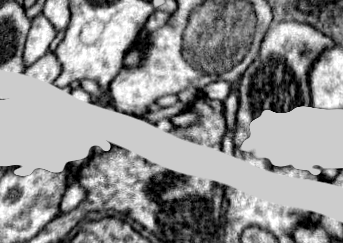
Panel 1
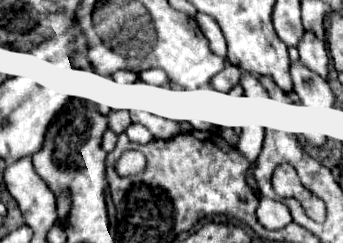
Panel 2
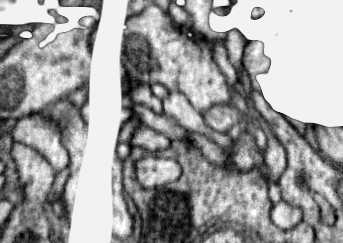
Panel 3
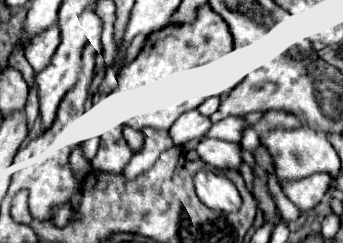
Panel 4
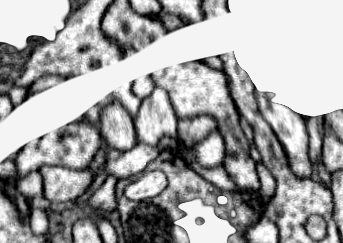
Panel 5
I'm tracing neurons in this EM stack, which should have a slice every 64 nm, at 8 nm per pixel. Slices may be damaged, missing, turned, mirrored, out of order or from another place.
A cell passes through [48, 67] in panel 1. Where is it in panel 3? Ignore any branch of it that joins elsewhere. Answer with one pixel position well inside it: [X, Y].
[334, 141]

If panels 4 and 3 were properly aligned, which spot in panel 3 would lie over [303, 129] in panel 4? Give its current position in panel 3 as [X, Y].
[42, 111]

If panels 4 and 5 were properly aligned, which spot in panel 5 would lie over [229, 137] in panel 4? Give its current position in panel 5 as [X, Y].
[126, 142]

